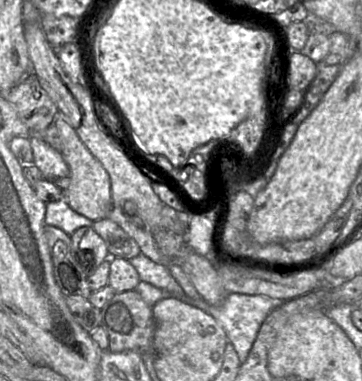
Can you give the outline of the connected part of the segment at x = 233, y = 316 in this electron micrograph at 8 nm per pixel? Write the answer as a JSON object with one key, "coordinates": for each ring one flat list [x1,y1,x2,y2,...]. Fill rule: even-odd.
{"coordinates":[[237,293,227,294,224,301,218,306,208,304,201,297,190,298,185,294,183,294,180,300,205,311,216,319,225,331,228,342,233,345,235,351,237,352,241,364,248,358,260,327,267,315,276,307,278,303,282,303,276,302,275,300,265,296]]}

